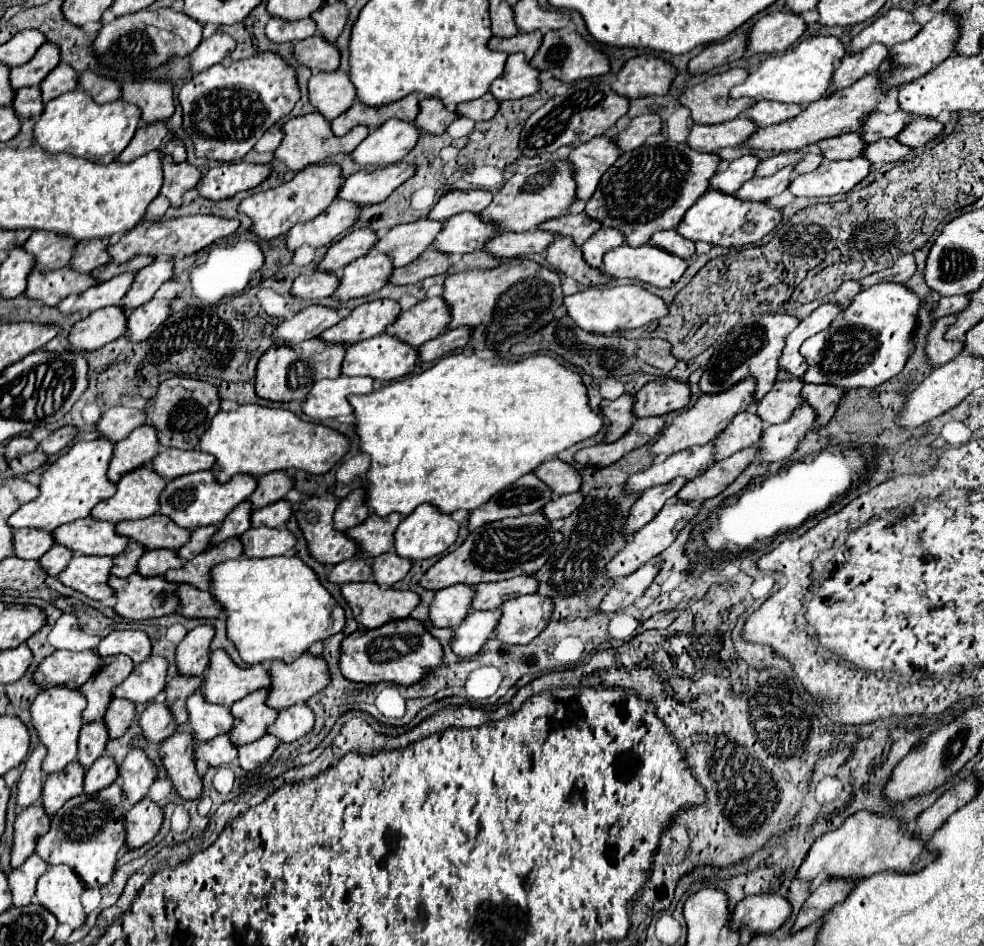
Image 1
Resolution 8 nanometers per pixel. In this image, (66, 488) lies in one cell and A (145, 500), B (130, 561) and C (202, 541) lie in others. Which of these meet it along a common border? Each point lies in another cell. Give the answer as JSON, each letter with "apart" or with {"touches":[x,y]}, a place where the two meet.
{"A":{"touches":[103,500]},"B":"apart","C":"apart"}

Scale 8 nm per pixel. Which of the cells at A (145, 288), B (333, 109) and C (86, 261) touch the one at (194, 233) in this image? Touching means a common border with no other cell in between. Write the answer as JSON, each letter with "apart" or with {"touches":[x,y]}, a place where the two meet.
{"A":{"touches":[164,258]},"B":"apart","C":{"touches":[106,251]}}

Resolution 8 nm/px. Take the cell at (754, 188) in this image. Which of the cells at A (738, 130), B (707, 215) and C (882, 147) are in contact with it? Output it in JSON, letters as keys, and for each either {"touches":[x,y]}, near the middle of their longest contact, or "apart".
{"A":"apart","B":{"touches":[749,199]},"C":"apart"}

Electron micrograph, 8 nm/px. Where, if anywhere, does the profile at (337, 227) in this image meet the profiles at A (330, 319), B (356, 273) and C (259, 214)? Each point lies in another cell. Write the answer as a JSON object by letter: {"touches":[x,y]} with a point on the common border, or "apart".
{"A":"apart","B":"apart","C":{"touches":[309,220]}}

